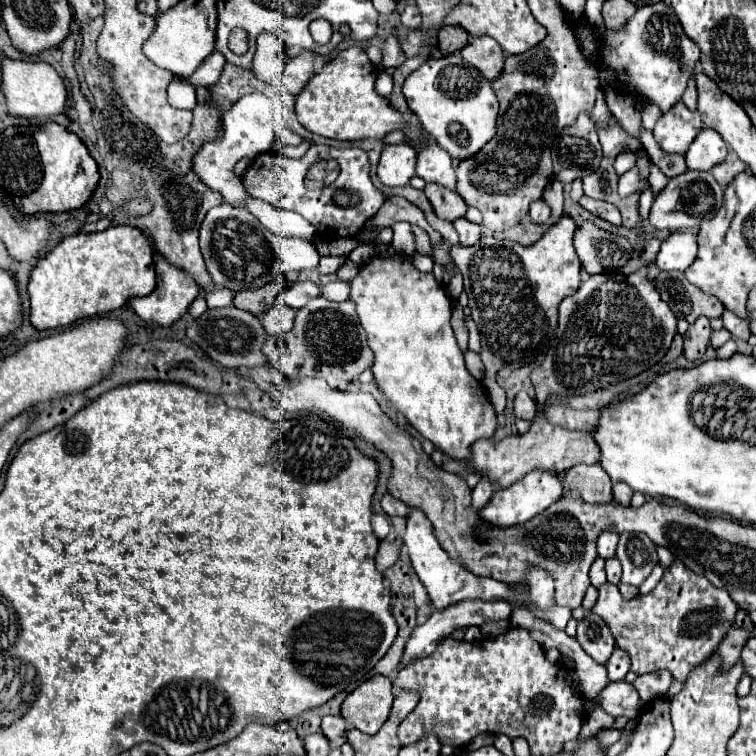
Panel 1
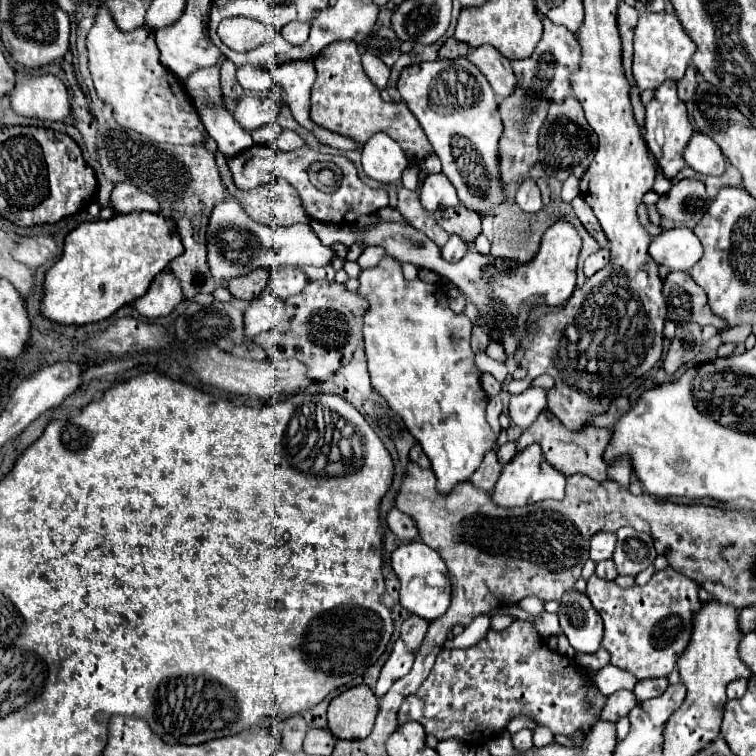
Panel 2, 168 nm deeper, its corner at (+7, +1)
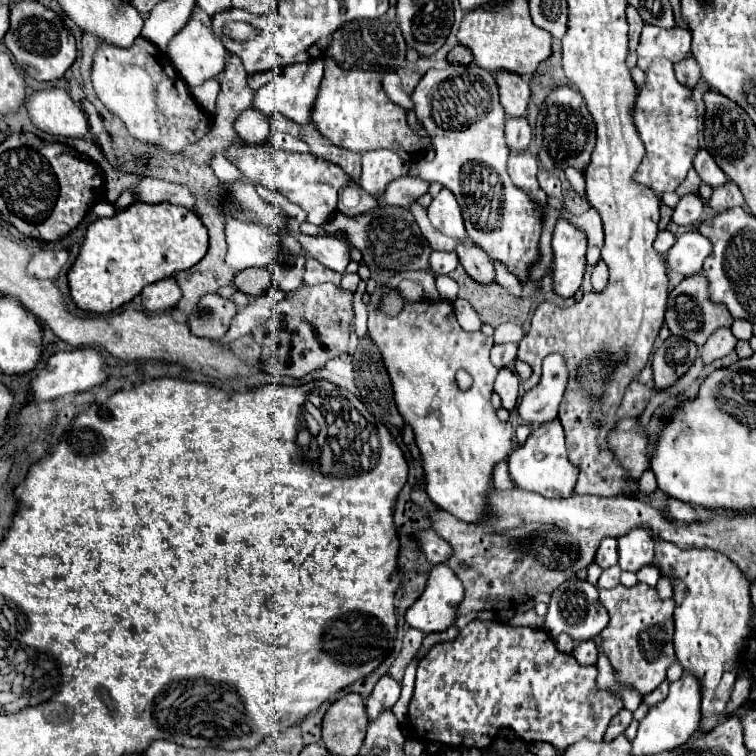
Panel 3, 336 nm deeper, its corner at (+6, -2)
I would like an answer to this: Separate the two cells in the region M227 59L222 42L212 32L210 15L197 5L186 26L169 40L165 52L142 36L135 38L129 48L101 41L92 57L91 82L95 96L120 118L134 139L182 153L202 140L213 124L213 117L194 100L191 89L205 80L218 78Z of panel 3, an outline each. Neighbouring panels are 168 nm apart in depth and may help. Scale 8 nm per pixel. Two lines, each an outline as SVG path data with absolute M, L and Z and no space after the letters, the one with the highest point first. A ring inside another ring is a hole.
M198 5L192 11L186 26L169 40L169 45L167 45L164 54L167 55L167 58L170 58L172 65L179 76L183 78L183 81L186 81L189 89L202 84L205 80L218 78L224 71L228 59L228 53L222 42L219 38L214 37L210 15Z
M142 36L135 38L129 48L101 41L92 57L91 82L95 96L108 111L120 118L134 139L145 144L182 153L202 140L212 128L213 117L194 100L191 89L179 76L170 58Z

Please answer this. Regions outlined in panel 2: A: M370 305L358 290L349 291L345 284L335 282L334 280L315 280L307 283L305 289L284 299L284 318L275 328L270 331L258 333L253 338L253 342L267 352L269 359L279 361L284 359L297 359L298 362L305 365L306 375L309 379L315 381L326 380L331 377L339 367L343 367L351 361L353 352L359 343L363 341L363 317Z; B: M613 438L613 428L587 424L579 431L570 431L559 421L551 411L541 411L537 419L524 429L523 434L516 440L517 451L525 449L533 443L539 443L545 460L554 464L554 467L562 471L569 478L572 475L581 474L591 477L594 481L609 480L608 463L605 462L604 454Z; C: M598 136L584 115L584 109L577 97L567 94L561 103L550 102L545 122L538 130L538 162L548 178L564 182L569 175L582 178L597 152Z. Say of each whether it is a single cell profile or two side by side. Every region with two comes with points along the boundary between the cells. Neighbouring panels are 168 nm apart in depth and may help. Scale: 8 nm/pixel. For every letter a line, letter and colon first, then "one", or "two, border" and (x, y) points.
A: one
B: one
C: one

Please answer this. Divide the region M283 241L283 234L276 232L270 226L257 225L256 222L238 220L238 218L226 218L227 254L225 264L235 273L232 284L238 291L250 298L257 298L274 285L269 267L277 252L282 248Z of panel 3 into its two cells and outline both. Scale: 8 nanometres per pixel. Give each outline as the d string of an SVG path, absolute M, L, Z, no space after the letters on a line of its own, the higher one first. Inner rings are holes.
M226 218L225 264L234 273L246 268L270 267L283 245L283 234L256 222Z
M269 267L246 268L242 272L235 273L232 284L250 298L257 298L270 289L274 281L272 281Z

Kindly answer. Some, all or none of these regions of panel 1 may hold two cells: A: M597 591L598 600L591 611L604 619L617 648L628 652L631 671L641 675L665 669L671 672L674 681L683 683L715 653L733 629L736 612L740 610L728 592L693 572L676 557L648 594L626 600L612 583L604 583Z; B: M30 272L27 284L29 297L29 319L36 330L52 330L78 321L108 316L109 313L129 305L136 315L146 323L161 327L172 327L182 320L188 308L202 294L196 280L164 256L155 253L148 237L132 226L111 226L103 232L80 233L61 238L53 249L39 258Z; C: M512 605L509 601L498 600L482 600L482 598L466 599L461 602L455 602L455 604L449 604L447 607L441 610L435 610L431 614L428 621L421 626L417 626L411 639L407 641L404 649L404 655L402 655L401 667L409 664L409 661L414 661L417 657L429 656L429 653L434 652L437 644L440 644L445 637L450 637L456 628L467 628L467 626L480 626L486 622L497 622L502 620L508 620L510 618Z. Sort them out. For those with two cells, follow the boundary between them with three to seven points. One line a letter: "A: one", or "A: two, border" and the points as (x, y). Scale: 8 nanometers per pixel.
A: one
B: two, border (154, 252), (152, 255), (155, 282), (153, 290), (147, 295), (134, 296), (128, 303)
C: one

